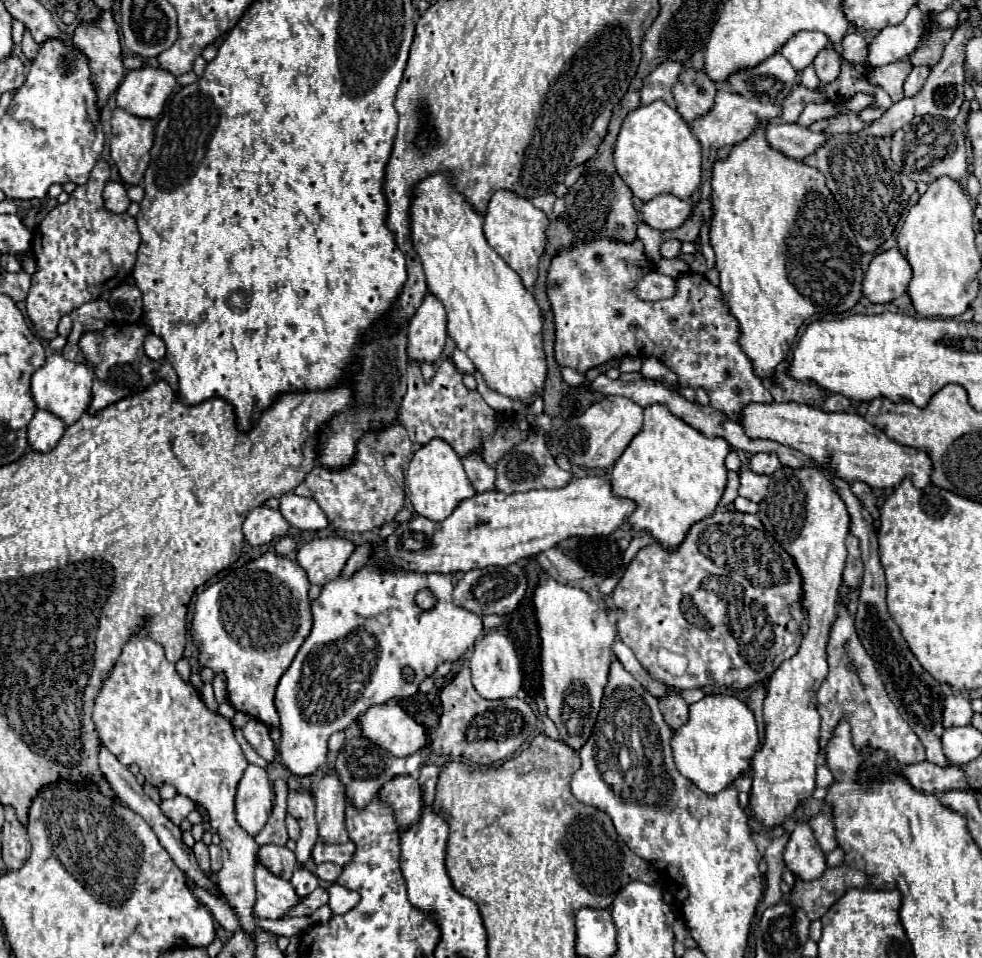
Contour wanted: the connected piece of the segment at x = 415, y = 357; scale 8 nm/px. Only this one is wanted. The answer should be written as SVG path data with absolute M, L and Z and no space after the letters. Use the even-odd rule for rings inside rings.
M428 294L408 324L408 362L434 364L446 342L446 310Z

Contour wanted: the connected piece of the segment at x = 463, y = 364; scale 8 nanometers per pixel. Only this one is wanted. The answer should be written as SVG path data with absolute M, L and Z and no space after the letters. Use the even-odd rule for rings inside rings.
M456 348L456 350L454 350L454 356L452 356L452 360L454 360L456 368L458 368L462 374L470 374L470 376L474 376L476 368L474 368L472 360L470 360L470 358L468 358L464 352L460 352L460 350Z

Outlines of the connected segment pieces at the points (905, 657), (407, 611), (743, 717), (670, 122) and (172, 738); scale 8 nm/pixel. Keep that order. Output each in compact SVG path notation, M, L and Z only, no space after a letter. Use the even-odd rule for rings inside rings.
M826 470L826 474L832 478L836 490L840 492L840 498L846 502L846 508L850 512L850 532L860 540L860 548L862 548L864 578L862 578L862 584L860 584L860 600L858 600L858 612L856 612L856 630L858 630L858 636L860 636L864 648L868 650L868 654L876 660L876 668L880 668L880 674L884 676L884 686L888 688L888 694L892 696L892 702L898 706L898 712L904 716L906 722L910 722L910 726L914 728L914 732L922 740L922 744L926 748L928 762L936 764L940 768L946 768L946 766L950 766L950 762L946 760L946 756L942 752L942 742L940 742L942 732L944 732L944 728L942 728L942 698L944 698L942 686L920 666L916 656L910 652L906 640L902 638L902 632L900 632L898 624L888 614L888 608L886 608L886 578L884 578L884 570L882 570L882 564L880 564L880 556L878 556L878 538L872 532L872 520L868 520L868 512L864 512L864 508L860 508L860 502L856 500L856 496L852 496L848 482L844 482L842 478L830 474L828 470Z
M378 542L368 562L350 578L338 576L336 580L322 586L322 594L312 602L314 628L276 688L274 702L280 714L280 762L296 776L314 774L326 762L326 744L330 734L352 726L370 706L386 704L390 698L414 696L420 682L426 676L432 676L436 666L444 662L456 662L470 646L474 646L476 638L484 630L480 616L452 604L450 576L416 574L402 568L392 568L386 564L384 552L388 552L384 542ZM420 588L428 588L436 594L438 604L434 610L424 612L414 604L414 596ZM406 666L410 666L412 672L410 682L404 680Z
M722 694L706 696L704 700L692 704L688 722L680 730L674 732L674 740L672 740L672 750L674 750L678 772L690 778L708 796L716 796L720 790L726 790L728 786L732 786L734 780L742 778L750 770L752 758L758 752L758 748L760 748L760 738L758 738L754 714L736 696L722 696Z
M664 100L642 104L628 112L614 148L614 166L618 176L628 184L636 198L652 200L658 194L674 194L682 200L690 198L700 186L700 144L690 126Z
M142 626L134 628L130 640L124 642L122 654L116 660L114 668L110 670L108 678L102 682L102 688L94 700L94 714L92 720L96 724L100 742L116 754L116 758L124 764L138 764L140 772L144 774L146 782L152 786L160 788L162 784L172 784L178 794L188 796L194 800L198 806L202 806L208 812L210 826L218 832L220 836L220 848L222 848L222 860L224 866L218 872L218 888L228 896L228 906L234 908L234 912L242 920L242 930L248 934L254 934L254 922L256 918L252 916L252 904L256 900L256 892L252 892L252 872L256 864L256 852L258 844L254 838L238 824L236 812L234 812L234 796L236 796L236 786L248 766L248 760L244 758L240 744L234 738L234 726L228 718L224 718L218 712L212 712L196 686L186 682L176 666L166 660L164 648L154 642L150 636L142 636Z

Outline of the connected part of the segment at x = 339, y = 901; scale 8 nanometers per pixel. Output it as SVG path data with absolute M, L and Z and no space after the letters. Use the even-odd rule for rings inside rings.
M336 882L330 884L330 886L326 886L326 892L328 892L328 896L330 896L328 906L330 906L330 910L332 910L334 914L344 914L344 912L348 912L348 910L354 908L354 906L358 904L358 900L360 900L360 896L358 896L356 892L352 892L352 890L336 884Z

